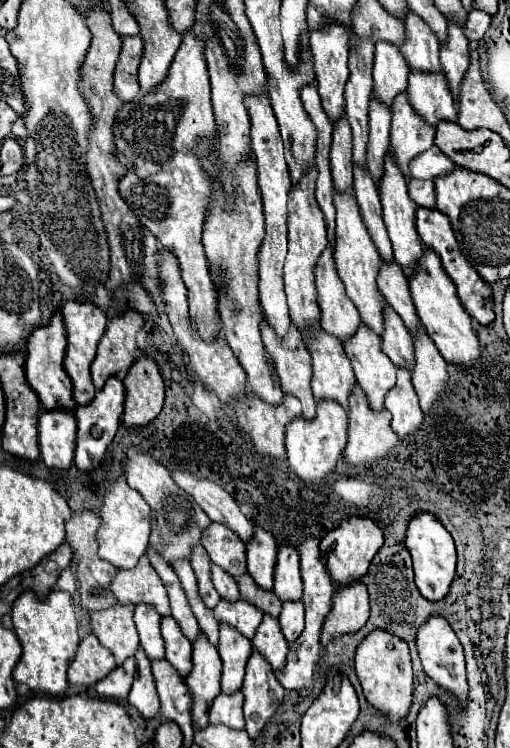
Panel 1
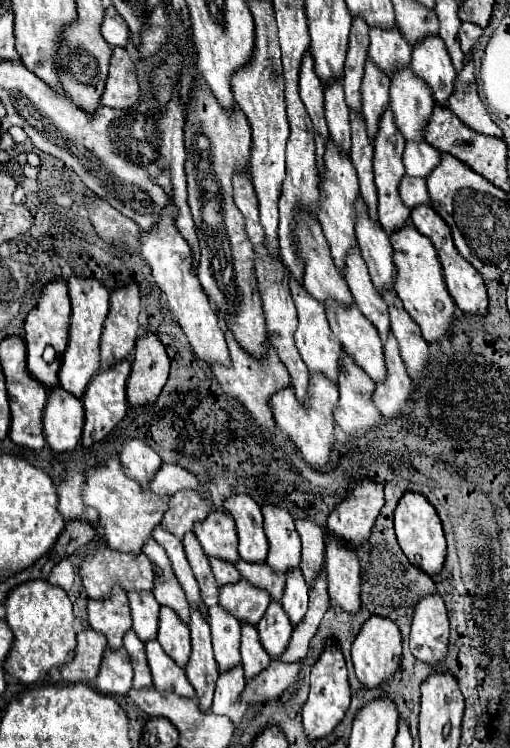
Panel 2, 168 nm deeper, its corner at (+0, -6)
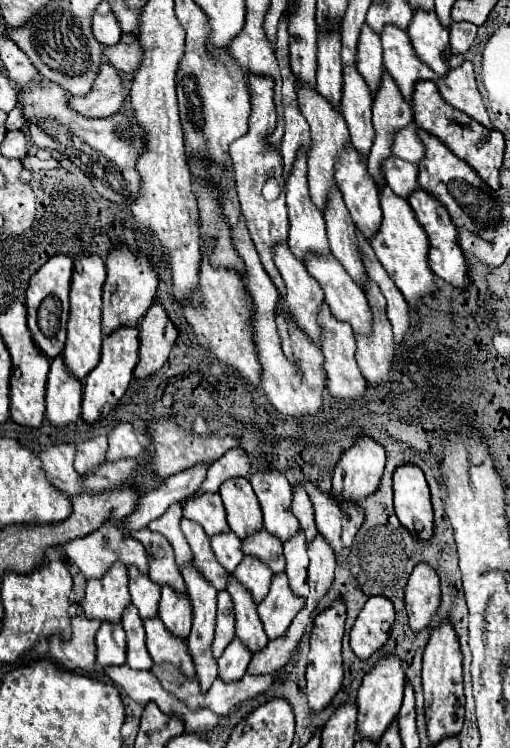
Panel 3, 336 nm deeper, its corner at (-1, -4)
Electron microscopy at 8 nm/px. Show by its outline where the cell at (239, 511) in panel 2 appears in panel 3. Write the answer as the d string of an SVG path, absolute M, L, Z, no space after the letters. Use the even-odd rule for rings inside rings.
M231 478L219 490L223 504L227 508L227 522L231 530L241 538L249 538L251 534L263 528L261 522L261 506L253 494L253 488L247 478Z

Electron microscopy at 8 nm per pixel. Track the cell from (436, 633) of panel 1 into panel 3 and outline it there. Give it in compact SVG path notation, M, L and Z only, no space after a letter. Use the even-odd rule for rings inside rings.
M427 564L415 566L407 588L405 588L405 608L409 614L409 624L415 634L423 632L433 616L437 614L441 604L441 588L439 578L433 568Z

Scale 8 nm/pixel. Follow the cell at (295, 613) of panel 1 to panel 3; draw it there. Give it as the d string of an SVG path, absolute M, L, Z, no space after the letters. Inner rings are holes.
M303 532L295 538L291 538L287 544L283 544L285 550L285 558L287 558L287 578L289 578L289 586L293 590L295 596L299 598L307 598L309 596L309 586L307 586L307 546L305 546L305 538Z

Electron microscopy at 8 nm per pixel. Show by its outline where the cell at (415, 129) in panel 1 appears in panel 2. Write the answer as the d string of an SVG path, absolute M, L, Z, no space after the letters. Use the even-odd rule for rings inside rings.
M398 68L392 76L390 86L390 106L394 110L394 120L406 140L422 140L422 130L434 108L430 90L410 68Z

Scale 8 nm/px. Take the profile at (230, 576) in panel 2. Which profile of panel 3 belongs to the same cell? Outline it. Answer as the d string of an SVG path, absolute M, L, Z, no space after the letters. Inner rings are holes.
M227 532L227 534L217 534L215 538L211 538L211 548L215 552L217 562L227 570L233 572L239 562L243 560L243 552L241 552L241 542L239 538L235 538L235 534Z

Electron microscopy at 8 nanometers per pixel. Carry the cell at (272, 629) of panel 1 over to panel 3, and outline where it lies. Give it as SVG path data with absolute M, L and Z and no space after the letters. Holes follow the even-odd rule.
M279 574L279 578L273 578L267 598L257 606L259 618L263 622L263 628L269 640L285 634L285 630L289 628L297 612L303 608L303 602L305 602L303 598L295 598L291 594L285 574Z

